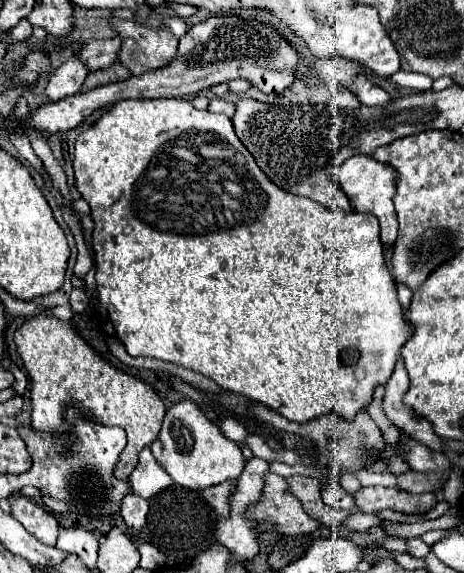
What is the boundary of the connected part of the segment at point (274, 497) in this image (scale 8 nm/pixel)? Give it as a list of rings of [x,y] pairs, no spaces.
[[[275,473],[265,477],[263,501],[251,507],[251,513],[259,523],[273,523],[281,535],[303,535],[317,529],[313,521],[301,507],[299,499],[289,493],[287,481]]]

